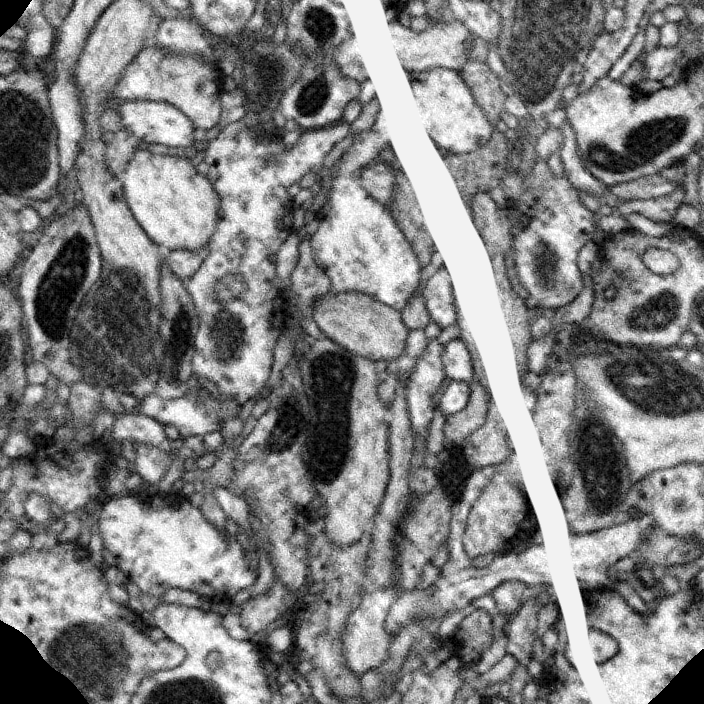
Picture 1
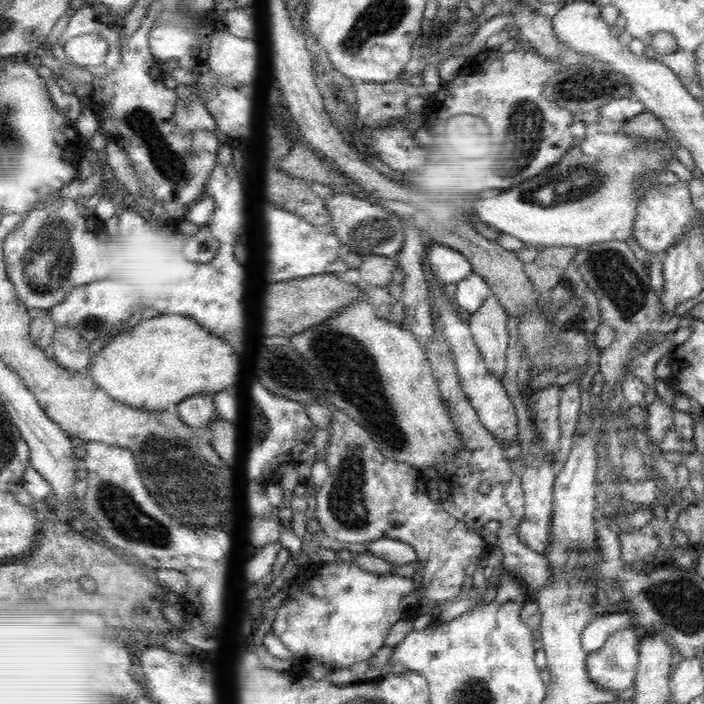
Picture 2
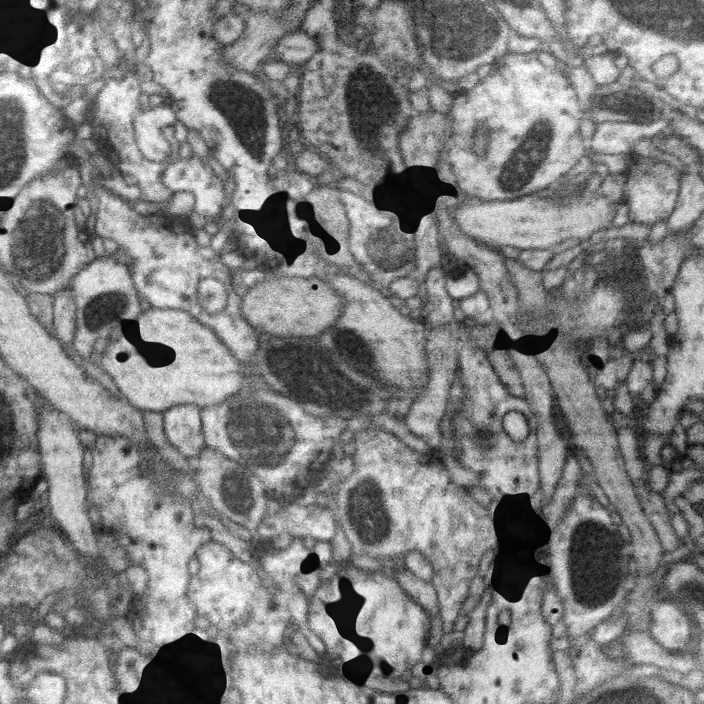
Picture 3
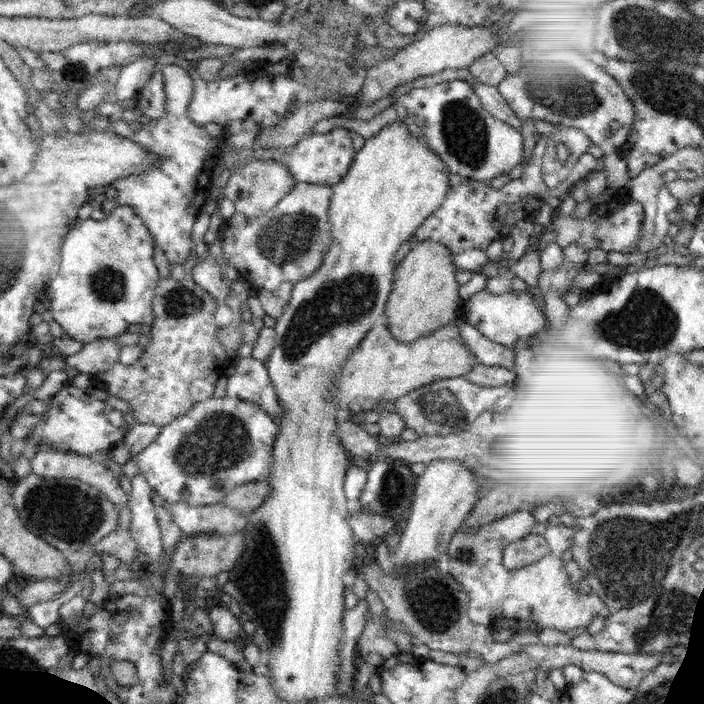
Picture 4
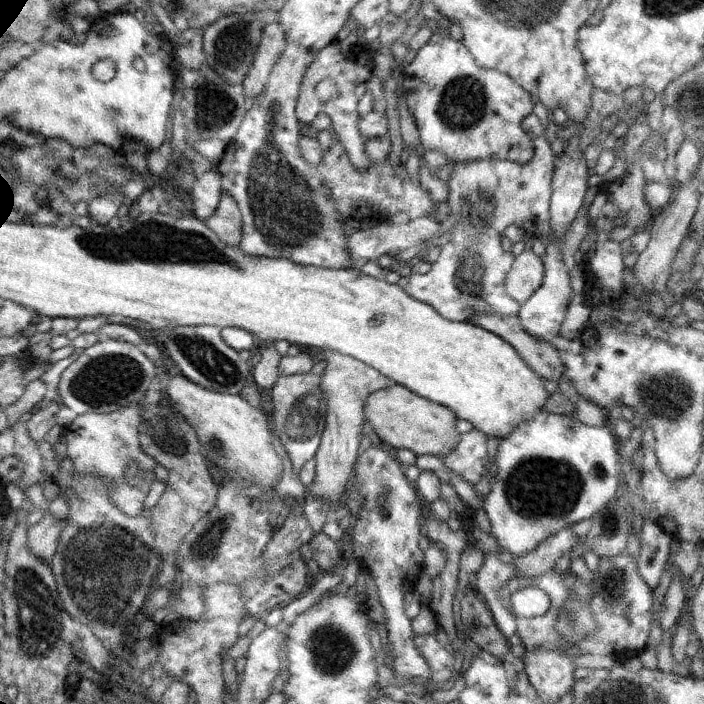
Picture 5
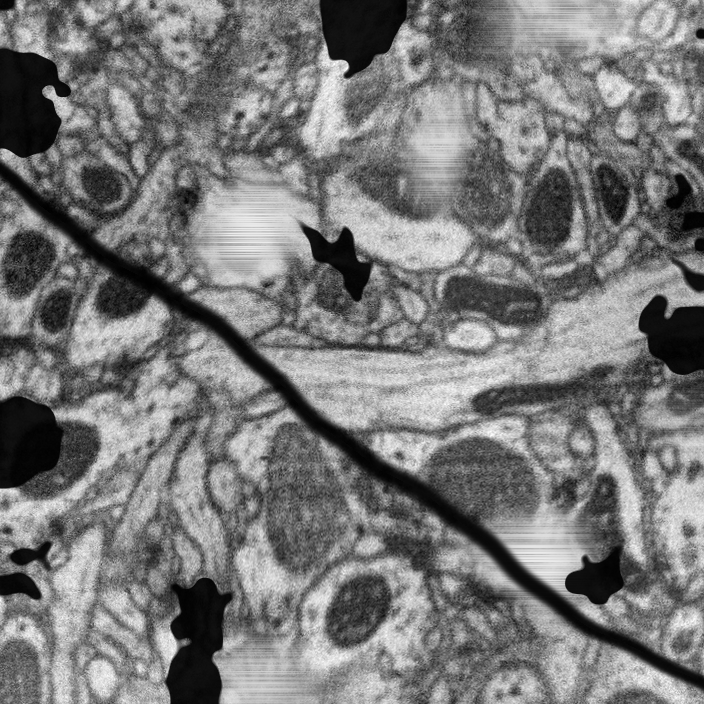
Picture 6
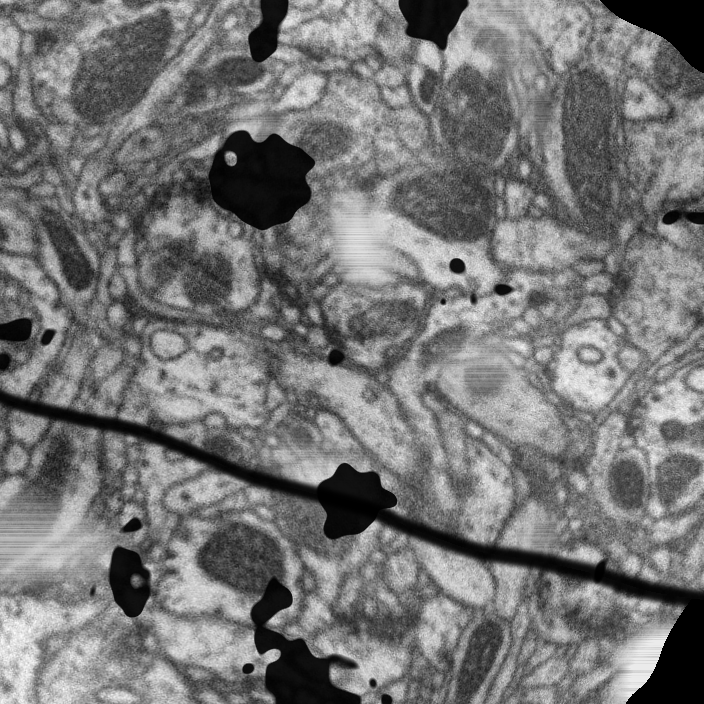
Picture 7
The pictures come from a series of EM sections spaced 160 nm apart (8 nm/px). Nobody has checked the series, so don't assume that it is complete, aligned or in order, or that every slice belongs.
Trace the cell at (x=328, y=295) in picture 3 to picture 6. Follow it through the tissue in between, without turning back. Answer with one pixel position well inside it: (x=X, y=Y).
(x=233, y=316)

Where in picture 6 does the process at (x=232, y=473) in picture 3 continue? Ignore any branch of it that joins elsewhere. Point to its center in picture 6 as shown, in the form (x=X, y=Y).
(x=223, y=478)

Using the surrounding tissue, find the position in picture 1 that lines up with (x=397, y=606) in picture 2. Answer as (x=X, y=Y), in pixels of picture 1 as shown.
(x=212, y=585)

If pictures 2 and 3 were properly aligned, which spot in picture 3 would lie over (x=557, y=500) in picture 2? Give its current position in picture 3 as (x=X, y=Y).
(x=566, y=496)

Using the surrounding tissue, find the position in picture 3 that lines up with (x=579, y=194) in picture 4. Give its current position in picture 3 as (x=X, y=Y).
(x=128, y=187)

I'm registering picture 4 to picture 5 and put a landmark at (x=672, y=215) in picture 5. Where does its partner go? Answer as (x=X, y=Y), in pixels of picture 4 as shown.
(x=168, y=42)

